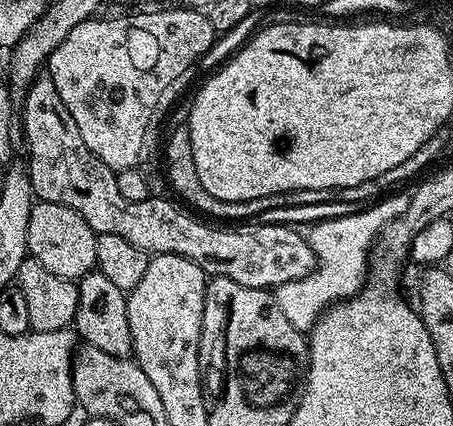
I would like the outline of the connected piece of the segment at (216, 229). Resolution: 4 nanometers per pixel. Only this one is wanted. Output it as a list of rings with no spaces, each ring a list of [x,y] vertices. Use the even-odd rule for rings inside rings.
[[[40,74],[26,89],[28,92],[23,106],[21,102],[21,132],[22,135],[24,132],[31,136],[31,191],[39,200],[57,202],[61,206],[77,210],[77,214],[81,214],[81,218],[89,222],[96,234],[117,234],[117,238],[133,242],[133,246],[148,254],[184,256],[201,266],[208,277],[227,276],[233,282],[241,282],[241,286],[274,290],[285,282],[300,280],[315,271],[315,252],[302,231],[294,232],[283,224],[259,224],[263,222],[208,222],[202,215],[188,210],[182,203],[171,198],[149,199],[140,204],[129,202],[129,198],[121,198],[121,190],[117,190],[116,169],[105,166],[105,162],[101,162],[101,158],[97,158],[97,154],[93,154],[93,150],[85,146],[85,138],[81,138],[81,130],[77,130],[77,122],[73,122],[73,114],[69,114],[65,102],[55,98],[47,108],[47,92],[49,96],[52,89],[51,75]]]

